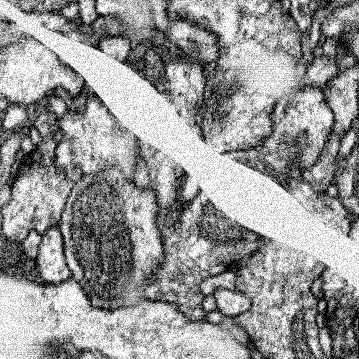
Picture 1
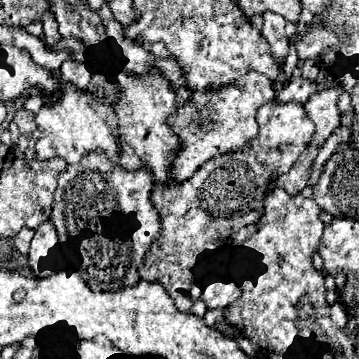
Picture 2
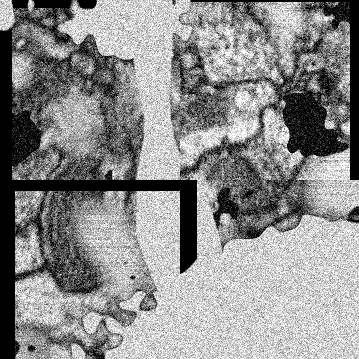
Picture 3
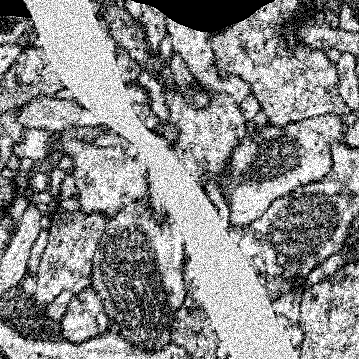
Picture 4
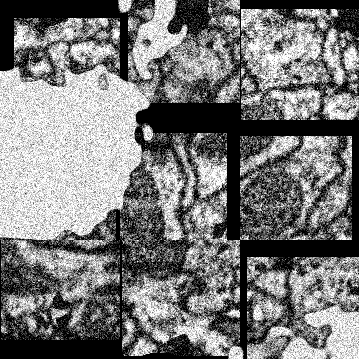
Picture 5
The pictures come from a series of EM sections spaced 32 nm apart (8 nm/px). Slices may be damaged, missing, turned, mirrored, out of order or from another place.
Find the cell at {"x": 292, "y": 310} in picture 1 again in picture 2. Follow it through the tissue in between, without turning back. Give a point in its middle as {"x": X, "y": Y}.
{"x": 283, "y": 308}

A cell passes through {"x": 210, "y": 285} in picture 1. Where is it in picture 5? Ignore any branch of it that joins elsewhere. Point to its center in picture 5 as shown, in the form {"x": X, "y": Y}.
{"x": 275, "y": 283}

